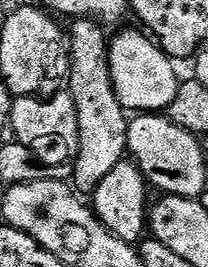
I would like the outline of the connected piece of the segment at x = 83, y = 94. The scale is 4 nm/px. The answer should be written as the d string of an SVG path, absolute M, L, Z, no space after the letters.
M87 17L77 18L73 23L76 24L73 25L72 31L70 27L72 71L68 75L66 87L74 97L80 129L80 148L74 160L74 183L81 192L91 193L99 183L106 181L106 176L119 163L125 162L128 155L130 119L119 103L111 81L111 69L108 64L110 39L108 35L104 36L105 28L97 20Z

